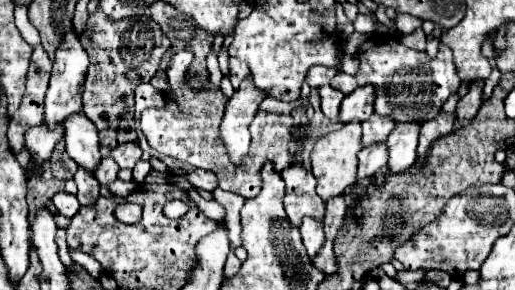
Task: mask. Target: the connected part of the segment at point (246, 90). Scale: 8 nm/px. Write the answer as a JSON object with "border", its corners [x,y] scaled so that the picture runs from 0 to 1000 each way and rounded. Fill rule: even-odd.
{"border":[[[487,259],[483,272],[476,272],[476,286],[468,286],[449,348],[441,355],[437,376],[437,403],[429,424],[429,472],[445,514],[449,555],[460,569],[468,562],[468,548],[480,534],[483,493],[487,493],[487,459],[483,459],[483,424],[491,417],[491,403],[503,383],[503,355],[515,341],[515,314],[507,314]]]}

